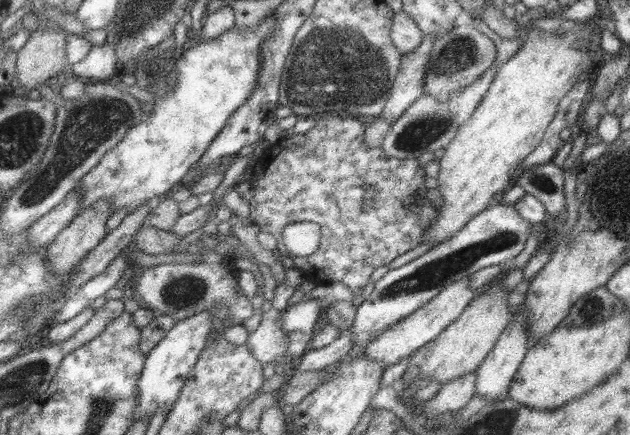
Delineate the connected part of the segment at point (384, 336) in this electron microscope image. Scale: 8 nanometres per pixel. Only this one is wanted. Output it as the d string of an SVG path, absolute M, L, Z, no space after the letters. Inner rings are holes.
M469 276L443 287L438 295L430 299L430 302L426 302L410 315L394 323L389 329L385 329L381 335L369 341L364 348L363 355L386 368L398 363L400 359L408 357L412 351L416 351L416 349L434 339L464 311L464 308L476 296L477 292L468 287L468 281Z

